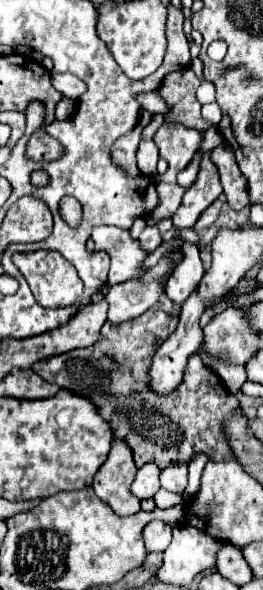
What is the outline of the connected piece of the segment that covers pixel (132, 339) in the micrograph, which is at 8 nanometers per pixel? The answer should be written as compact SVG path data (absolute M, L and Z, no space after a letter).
M148 310L128 322L106 322L100 330L100 340L82 350L70 350L54 356L50 362L40 362L34 370L46 376L48 382L58 384L82 398L92 400L102 418L110 424L114 440L124 440L132 448L136 466L154 462L158 468L166 468L166 458L194 458L194 454L206 454L212 462L236 460L228 438L224 434L224 422L232 414L242 414L238 400L224 388L222 380L212 368L206 368L198 354L188 358L182 384L166 396L158 396L148 388L148 370L152 366L152 354L158 346L176 330L178 314L166 314L164 310Z

